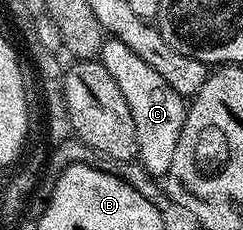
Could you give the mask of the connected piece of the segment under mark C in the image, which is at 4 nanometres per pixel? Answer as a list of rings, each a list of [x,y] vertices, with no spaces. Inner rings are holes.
[[[109,37],[101,46],[99,61],[107,73],[111,73],[115,85],[127,97],[127,106],[131,109],[131,117],[135,117],[135,137],[137,138],[136,162],[143,170],[154,177],[165,177],[171,169],[174,159],[175,145],[179,142],[180,131],[183,129],[187,103],[147,61],[143,61],[123,45],[123,41]]]

